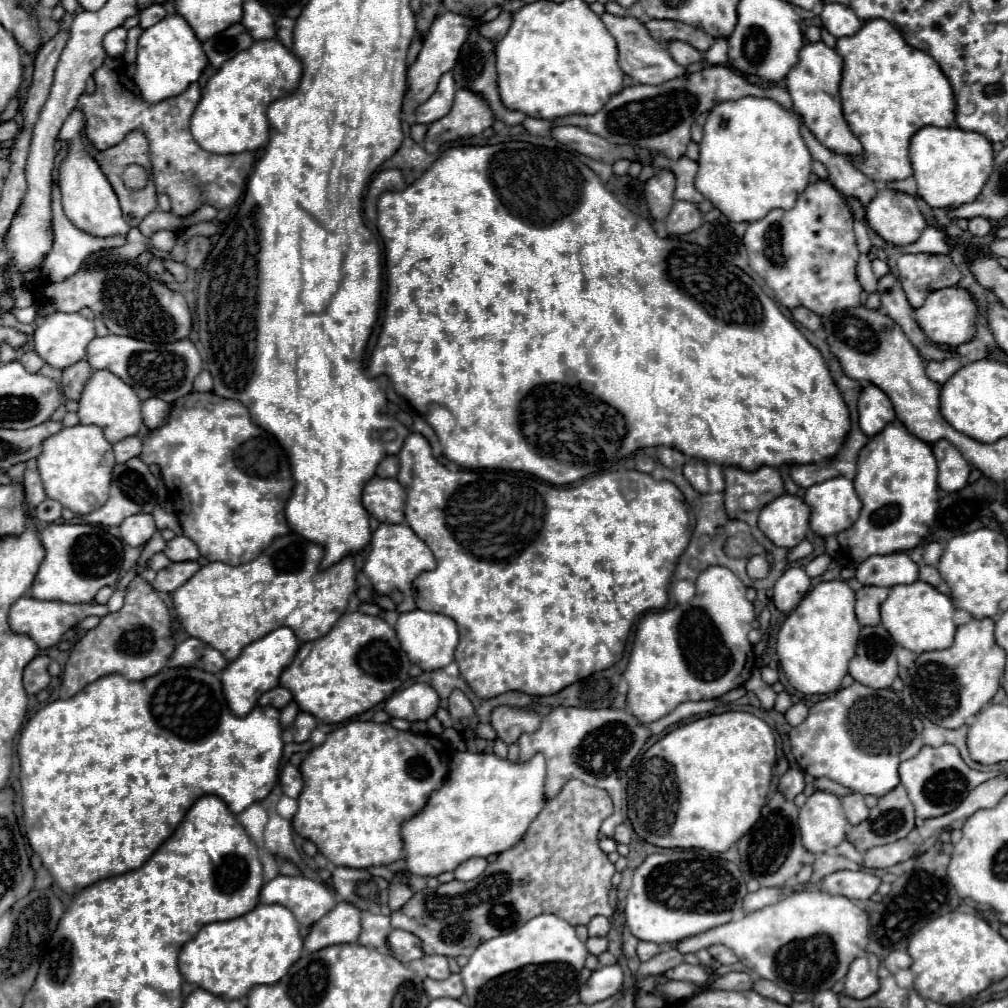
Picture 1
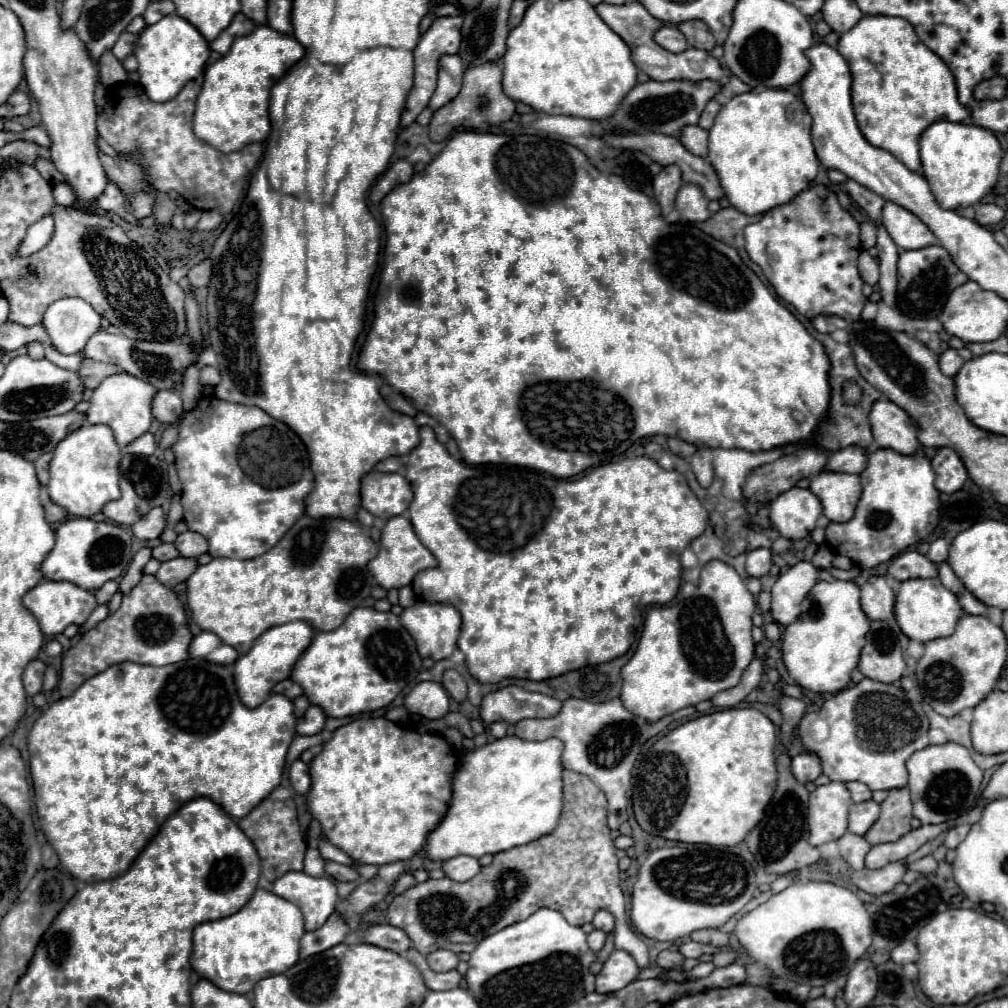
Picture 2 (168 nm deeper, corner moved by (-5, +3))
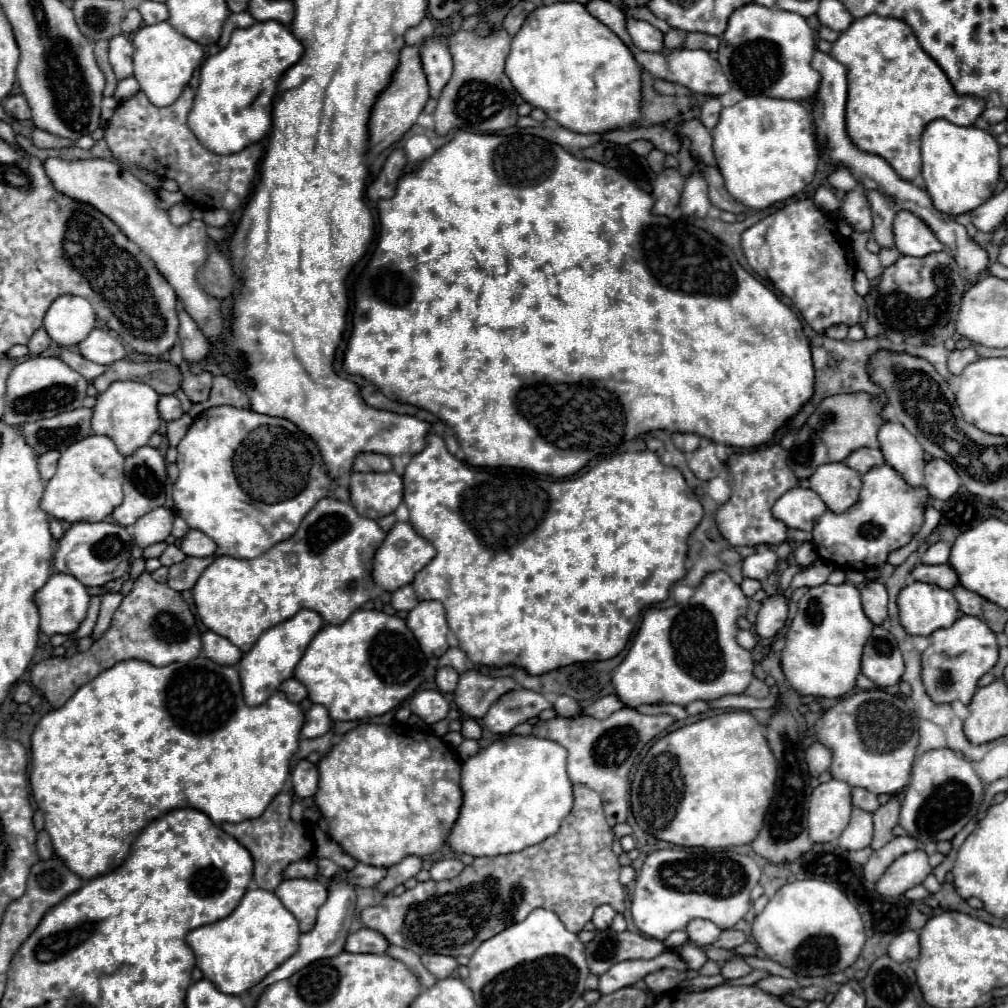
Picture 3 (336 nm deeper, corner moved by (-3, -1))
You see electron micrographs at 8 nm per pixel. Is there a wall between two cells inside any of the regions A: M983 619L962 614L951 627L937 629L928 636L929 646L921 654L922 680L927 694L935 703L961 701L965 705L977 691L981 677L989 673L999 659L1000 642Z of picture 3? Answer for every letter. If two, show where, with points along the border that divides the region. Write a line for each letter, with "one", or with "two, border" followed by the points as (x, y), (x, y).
A: one

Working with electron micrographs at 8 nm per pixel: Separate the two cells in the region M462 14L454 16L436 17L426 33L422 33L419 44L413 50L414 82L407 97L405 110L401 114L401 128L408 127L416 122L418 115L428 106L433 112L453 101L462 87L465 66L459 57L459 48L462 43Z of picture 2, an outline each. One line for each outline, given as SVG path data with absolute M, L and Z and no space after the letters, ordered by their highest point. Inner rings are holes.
M461 13L454 16L436 17L429 30L426 33L422 33L422 36L419 38L419 44L413 50L414 82L407 97L405 110L401 114L401 128L408 127L408 125L416 122L421 111L428 107L429 100L437 88L439 60L445 55L454 55L459 52L462 43L463 20Z
M459 54L445 55L439 60L438 81L428 106L433 112L453 101L462 87L465 66Z

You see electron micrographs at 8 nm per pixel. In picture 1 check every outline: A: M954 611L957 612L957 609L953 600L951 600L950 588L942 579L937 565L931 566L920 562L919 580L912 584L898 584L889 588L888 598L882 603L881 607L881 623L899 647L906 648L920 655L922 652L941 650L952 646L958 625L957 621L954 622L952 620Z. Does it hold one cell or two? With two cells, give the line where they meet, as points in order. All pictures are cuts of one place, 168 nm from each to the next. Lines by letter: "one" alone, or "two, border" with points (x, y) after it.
A: two, border (919, 579), (926, 581), (941, 593), (950, 597)

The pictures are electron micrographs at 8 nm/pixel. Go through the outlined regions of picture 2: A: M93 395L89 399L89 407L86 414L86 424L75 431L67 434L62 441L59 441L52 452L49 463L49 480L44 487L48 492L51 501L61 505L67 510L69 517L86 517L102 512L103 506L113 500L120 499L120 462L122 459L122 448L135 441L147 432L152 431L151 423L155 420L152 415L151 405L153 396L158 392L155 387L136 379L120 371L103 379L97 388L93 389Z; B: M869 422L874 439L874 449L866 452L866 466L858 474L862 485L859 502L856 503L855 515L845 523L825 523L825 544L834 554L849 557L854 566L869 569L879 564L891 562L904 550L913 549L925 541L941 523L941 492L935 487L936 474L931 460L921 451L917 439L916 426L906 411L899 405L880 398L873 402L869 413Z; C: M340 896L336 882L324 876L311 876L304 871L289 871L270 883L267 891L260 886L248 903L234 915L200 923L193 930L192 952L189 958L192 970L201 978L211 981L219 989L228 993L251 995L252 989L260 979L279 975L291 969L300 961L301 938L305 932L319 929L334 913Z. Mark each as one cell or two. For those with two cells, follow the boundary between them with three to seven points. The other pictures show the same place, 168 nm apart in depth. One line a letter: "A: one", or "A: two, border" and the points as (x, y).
A: two, border (87, 423), (105, 424), (112, 431), (113, 438), (122, 447)
B: two, border (874, 449), (876, 447), (890, 447), (903, 454), (910, 454), (914, 450), (919, 449)
C: two, border (270, 887), (273, 892), (280, 897), (290, 900), (302, 912), (303, 926), (306, 931)

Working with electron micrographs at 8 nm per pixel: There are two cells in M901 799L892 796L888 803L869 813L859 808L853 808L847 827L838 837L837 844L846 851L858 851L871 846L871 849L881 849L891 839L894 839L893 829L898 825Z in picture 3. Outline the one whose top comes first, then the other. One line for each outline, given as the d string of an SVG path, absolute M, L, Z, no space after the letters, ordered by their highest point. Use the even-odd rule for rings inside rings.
M892 796L888 803L880 804L880 807L872 814L874 831L871 840L871 849L881 849L891 839L894 839L893 829L898 825L901 799Z
M853 808L849 824L838 837L838 847L850 852L869 847L873 838L873 831L872 813Z

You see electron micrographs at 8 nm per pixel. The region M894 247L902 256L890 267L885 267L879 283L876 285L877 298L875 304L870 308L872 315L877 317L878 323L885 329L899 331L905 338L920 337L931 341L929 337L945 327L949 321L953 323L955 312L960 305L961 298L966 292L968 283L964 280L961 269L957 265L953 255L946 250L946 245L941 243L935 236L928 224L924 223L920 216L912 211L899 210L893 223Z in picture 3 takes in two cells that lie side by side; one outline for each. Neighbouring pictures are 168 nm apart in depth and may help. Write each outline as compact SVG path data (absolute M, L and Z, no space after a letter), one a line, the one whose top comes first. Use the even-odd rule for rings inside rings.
M899 210L893 223L894 247L902 255L921 257L946 250L928 224L912 211Z
M949 250L921 257L902 255L893 265L884 268L876 285L877 301L870 312L885 329L899 331L905 338L920 337L931 341L929 337L935 331L945 327L949 321L953 323L967 287L968 283Z

